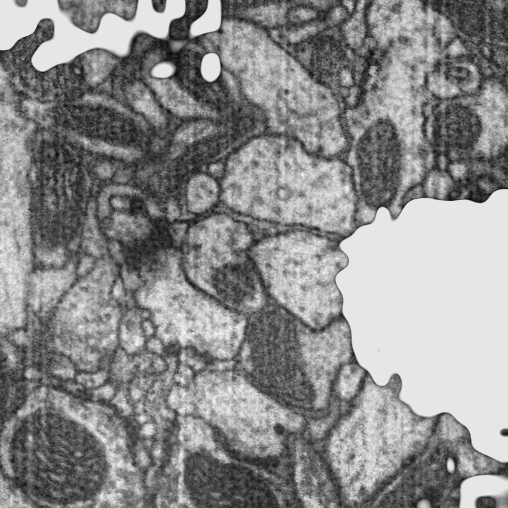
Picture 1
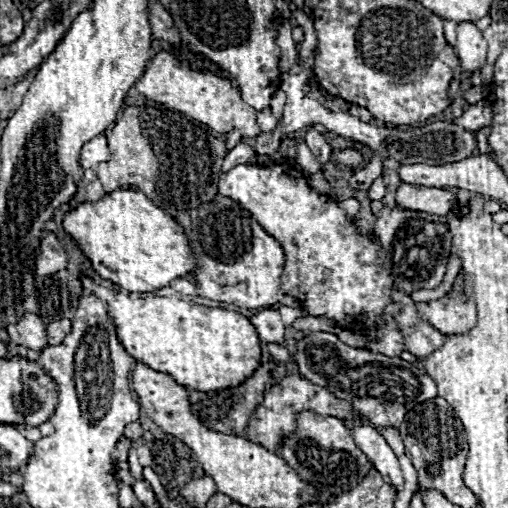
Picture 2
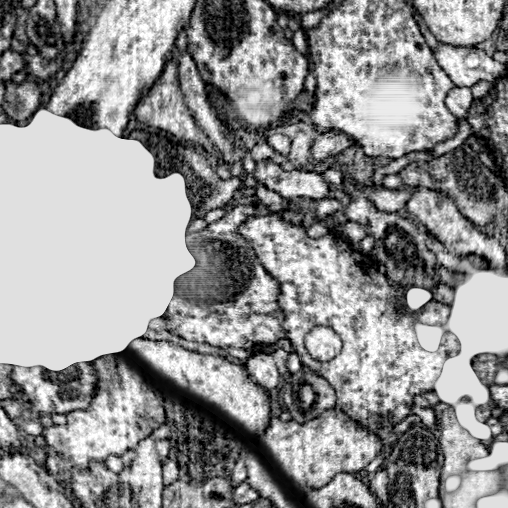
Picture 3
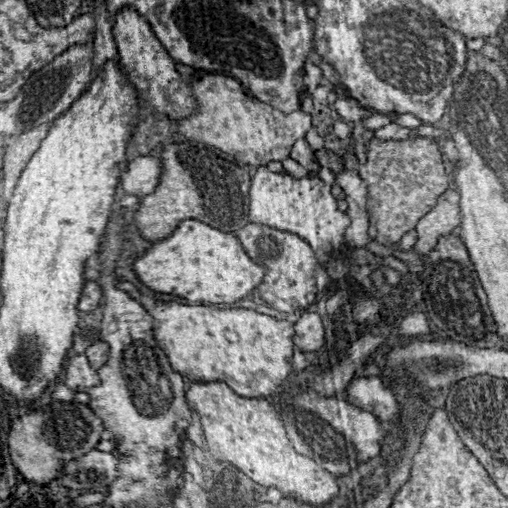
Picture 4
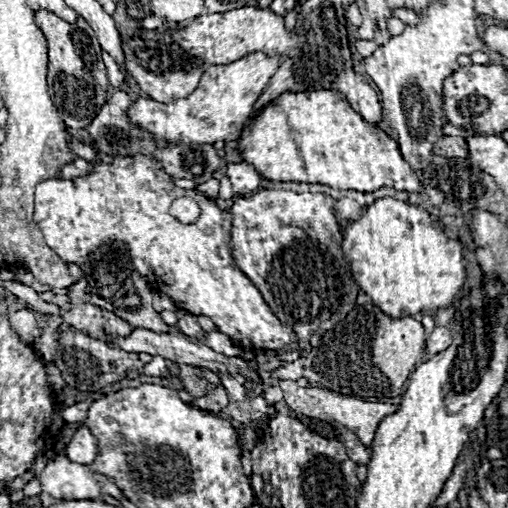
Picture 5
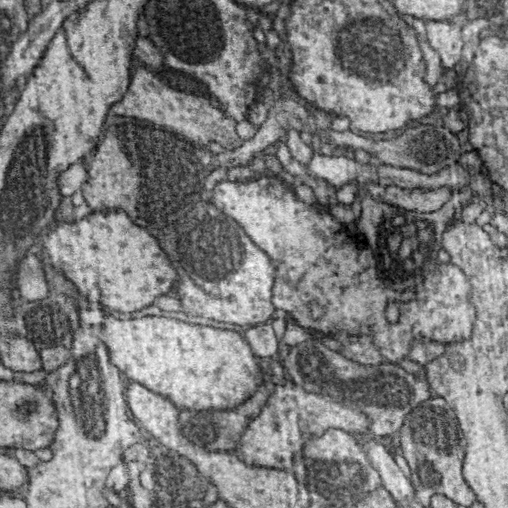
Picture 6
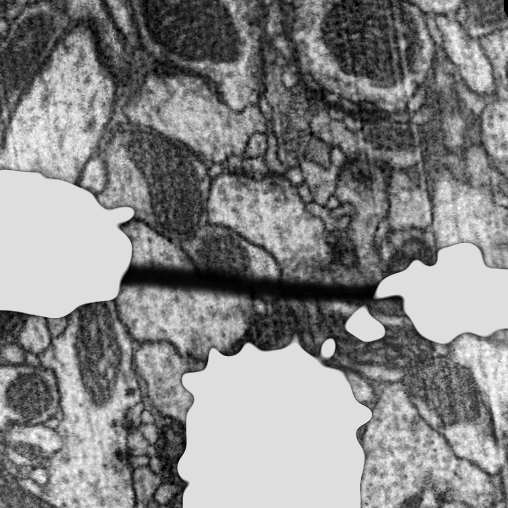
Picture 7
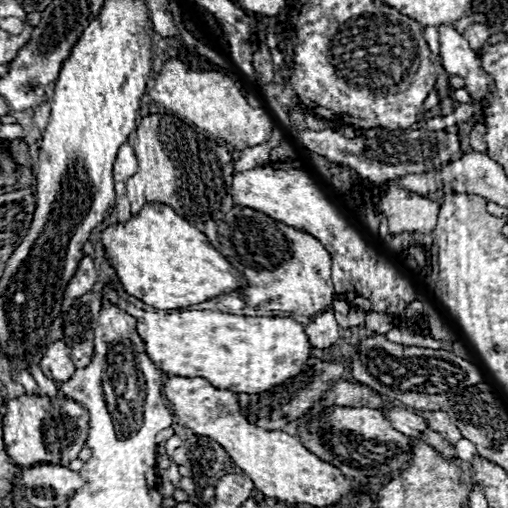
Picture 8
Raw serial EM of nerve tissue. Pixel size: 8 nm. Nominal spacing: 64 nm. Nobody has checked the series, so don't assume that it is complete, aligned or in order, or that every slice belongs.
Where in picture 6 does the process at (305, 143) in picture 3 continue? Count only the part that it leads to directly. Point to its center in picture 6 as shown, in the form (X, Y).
(303, 154)

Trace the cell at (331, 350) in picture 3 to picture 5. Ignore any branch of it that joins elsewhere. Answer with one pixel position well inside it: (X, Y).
(181, 208)

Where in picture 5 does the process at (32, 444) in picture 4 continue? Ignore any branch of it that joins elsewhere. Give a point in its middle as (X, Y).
(483, 97)

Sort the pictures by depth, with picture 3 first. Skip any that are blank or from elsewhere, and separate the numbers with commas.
3, 5, 6, 2, 8, 7, 1, 4

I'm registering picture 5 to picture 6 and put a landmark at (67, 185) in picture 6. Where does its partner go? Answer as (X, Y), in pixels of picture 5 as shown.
(437, 336)

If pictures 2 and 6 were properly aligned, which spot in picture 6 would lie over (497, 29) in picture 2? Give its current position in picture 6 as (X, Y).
(474, 29)

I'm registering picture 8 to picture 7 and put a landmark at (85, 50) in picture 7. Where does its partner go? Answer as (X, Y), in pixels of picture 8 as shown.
(118, 34)

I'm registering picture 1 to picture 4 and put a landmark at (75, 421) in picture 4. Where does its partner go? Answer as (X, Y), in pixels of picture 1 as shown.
(447, 132)

